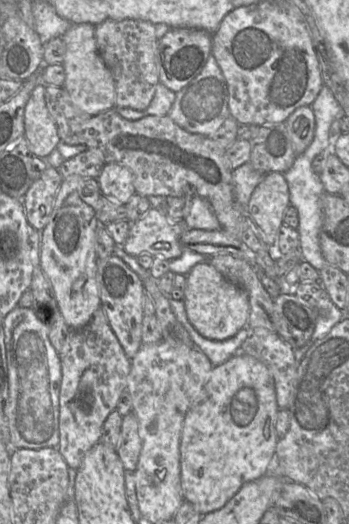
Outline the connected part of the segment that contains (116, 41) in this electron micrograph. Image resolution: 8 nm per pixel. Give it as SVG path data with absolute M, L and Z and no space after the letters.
M107 19L95 25L95 39L98 52L115 81L116 107L145 111L159 83L156 64L159 39L155 25L145 20Z

